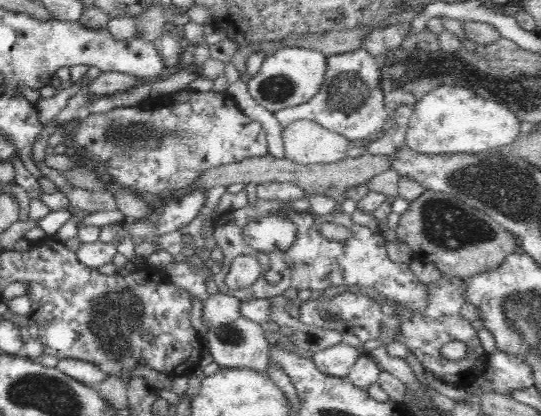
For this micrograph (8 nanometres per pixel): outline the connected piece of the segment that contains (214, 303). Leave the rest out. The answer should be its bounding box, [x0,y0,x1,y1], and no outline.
[203,291,270,373]

